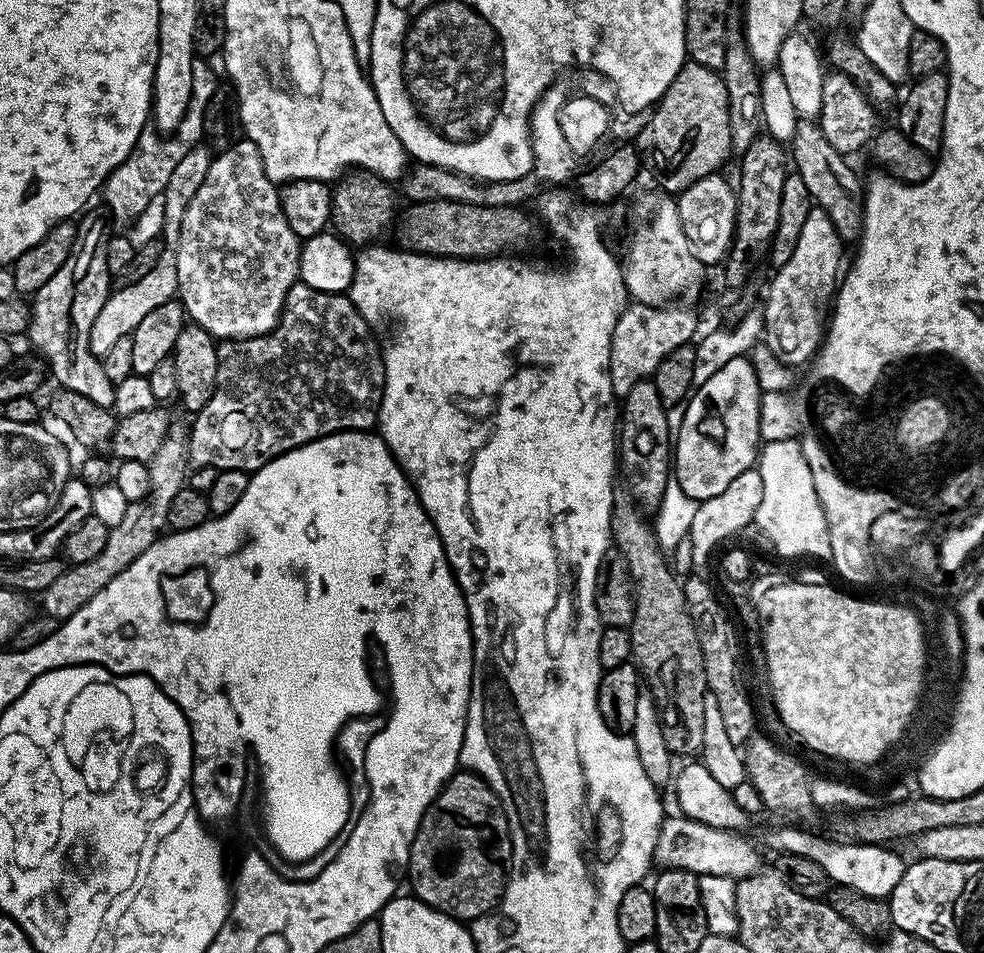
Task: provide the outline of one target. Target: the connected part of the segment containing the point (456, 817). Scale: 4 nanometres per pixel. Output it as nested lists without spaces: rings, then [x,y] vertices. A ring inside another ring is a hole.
[[[457,770],[449,776],[442,791],[434,798],[434,802],[424,809],[424,817],[418,826],[416,836],[412,839],[412,849],[408,851],[408,867],[406,869],[406,880],[412,883],[411,895],[424,904],[429,904],[434,910],[442,914],[452,916],[461,922],[471,922],[480,916],[487,916],[499,905],[500,899],[504,896],[504,886],[508,883],[508,870],[512,859],[512,836],[508,832],[508,818],[504,815],[502,802],[494,794],[494,790],[476,772]]]

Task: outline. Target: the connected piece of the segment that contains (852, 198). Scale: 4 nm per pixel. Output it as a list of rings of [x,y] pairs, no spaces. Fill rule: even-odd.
[[[797,119],[794,138],[790,142],[790,160],[794,171],[800,175],[802,182],[806,182],[806,190],[810,190],[815,207],[822,209],[830,222],[834,222],[834,230],[838,230],[841,240],[859,241],[864,225],[865,185],[856,177],[844,155],[826,142],[826,134],[822,134],[819,123]]]

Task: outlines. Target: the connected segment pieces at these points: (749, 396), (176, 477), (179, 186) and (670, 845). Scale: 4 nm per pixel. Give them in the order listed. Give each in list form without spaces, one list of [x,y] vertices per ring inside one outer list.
[[[747,355],[732,358],[696,394],[683,405],[685,417],[678,440],[674,444],[674,478],[686,490],[686,494],[697,502],[722,494],[738,474],[757,463],[762,447],[760,439],[760,397],[762,387],[756,377],[756,368]]]
[[[176,430],[169,431],[162,446],[158,446],[158,454],[154,454],[154,458],[148,461],[146,467],[148,469],[147,496],[143,500],[129,502],[122,522],[108,530],[106,546],[102,554],[98,554],[98,558],[65,567],[62,575],[54,578],[54,583],[50,586],[46,586],[46,590],[42,593],[43,615],[52,616],[57,622],[68,620],[75,612],[82,610],[82,606],[86,606],[86,602],[90,602],[90,598],[94,598],[98,590],[110,586],[110,582],[114,582],[114,578],[118,578],[118,574],[122,574],[122,570],[126,570],[130,562],[142,558],[142,554],[150,550],[152,543],[160,539],[168,522],[170,502],[174,494],[178,494],[178,490],[185,488],[188,479],[190,465],[187,435],[183,431],[181,433]]]
[[[197,146],[190,149],[186,158],[182,158],[182,162],[178,162],[178,166],[174,166],[174,174],[170,174],[170,182],[164,187],[165,222],[162,233],[164,248],[159,249],[158,266],[154,266],[154,270],[150,270],[150,274],[138,278],[138,282],[124,284],[117,292],[115,289],[102,306],[102,310],[98,310],[98,318],[94,318],[94,326],[90,330],[88,339],[92,352],[97,358],[104,357],[106,350],[110,350],[110,346],[114,346],[114,342],[118,342],[118,338],[131,336],[132,331],[138,326],[138,322],[142,322],[142,318],[146,318],[146,314],[150,314],[150,310],[155,310],[156,307],[162,306],[162,302],[173,299],[177,295],[176,251],[178,250],[178,234],[182,226],[182,214],[186,214],[186,206],[190,202],[190,198],[194,198],[194,194],[198,194],[198,186],[202,186],[202,178],[206,178],[206,170],[210,170],[213,159],[213,153],[207,147]]]
[[[681,814],[669,815],[660,826],[656,839],[654,860],[661,869],[681,868],[690,870],[702,877],[706,874],[722,874],[731,880],[745,880],[761,871],[760,856],[756,848],[747,840],[747,835],[739,831],[715,829],[714,826],[703,825]]]

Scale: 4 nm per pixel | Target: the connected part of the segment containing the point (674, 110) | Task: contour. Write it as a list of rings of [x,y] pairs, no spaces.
[[[685,62],[674,74],[674,82],[670,82],[664,97],[651,109],[649,121],[640,128],[634,147],[640,153],[643,167],[656,175],[659,187],[668,194],[685,192],[698,178],[720,172],[728,156],[733,155],[732,123],[723,75],[715,68]]]

